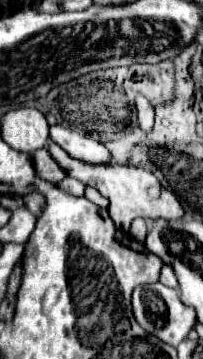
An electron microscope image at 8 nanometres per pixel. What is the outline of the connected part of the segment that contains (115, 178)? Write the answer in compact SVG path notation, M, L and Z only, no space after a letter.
M49 144L49 152L55 158L55 162L67 172L67 176L81 180L85 186L97 188L111 202L109 204L111 220L123 232L129 232L131 222L137 216L141 216L145 220L151 220L151 218L181 218L183 216L183 208L181 208L179 200L175 198L175 194L171 194L169 190L165 190L159 184L159 180L151 172L147 172L143 168L125 166L125 164L117 164L117 162L109 162L109 164L87 164L87 162L71 158L57 144Z

